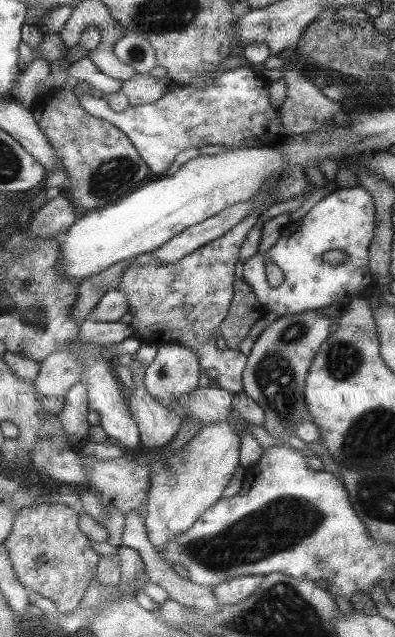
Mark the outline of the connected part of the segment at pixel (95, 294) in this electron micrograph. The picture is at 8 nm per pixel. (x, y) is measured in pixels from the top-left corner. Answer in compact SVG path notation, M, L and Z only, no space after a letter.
M136 256L126 261L118 262L107 270L79 283L79 294L77 294L77 300L75 300L75 306L73 306L73 315L75 315L77 327L80 327L90 317L95 306L97 306L97 302L100 302L101 298L109 290L116 289L119 286L123 270L135 259Z

